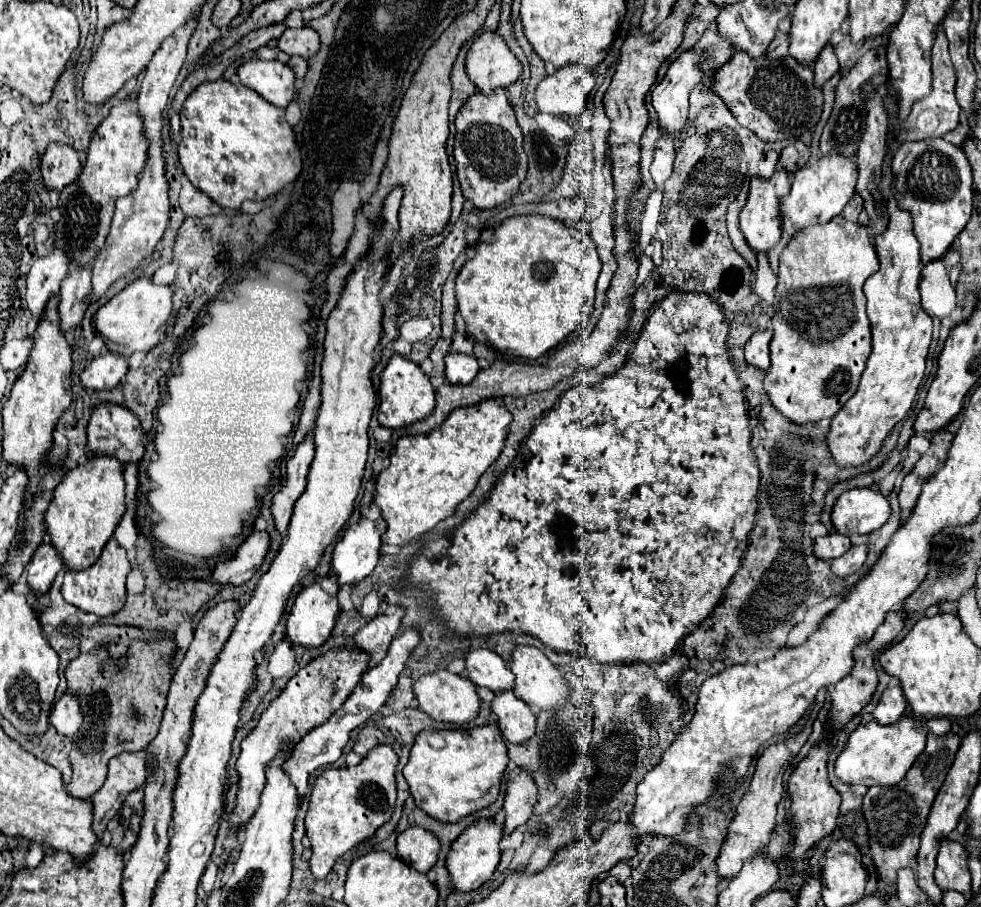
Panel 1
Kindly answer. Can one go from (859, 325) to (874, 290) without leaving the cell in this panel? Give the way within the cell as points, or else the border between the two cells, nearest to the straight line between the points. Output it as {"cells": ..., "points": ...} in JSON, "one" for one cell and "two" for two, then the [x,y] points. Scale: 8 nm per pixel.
{"cells":"two","points":[[866,364],[870,353],[872,353],[872,330],[869,317],[867,316],[867,299],[863,288],[866,281],[879,271],[879,259],[876,251]]}

